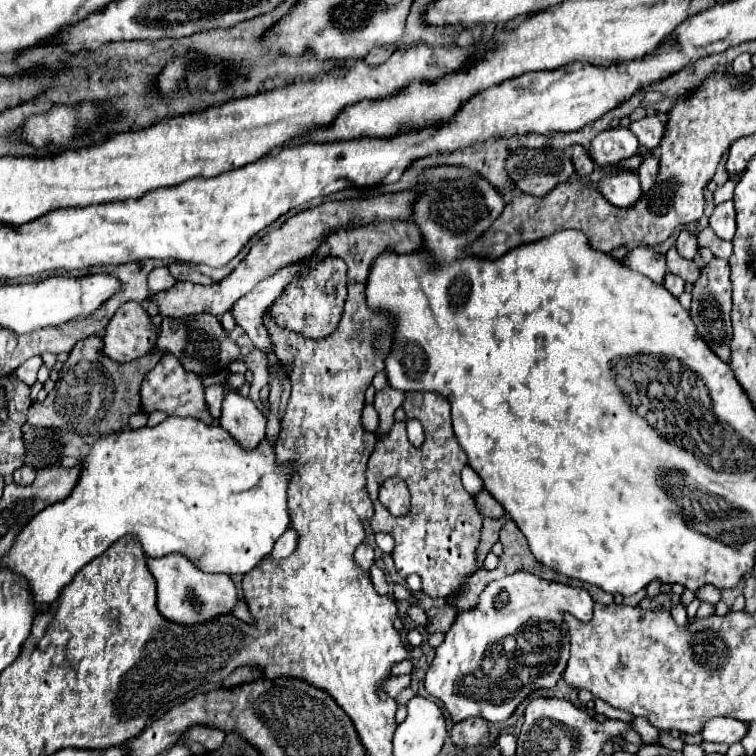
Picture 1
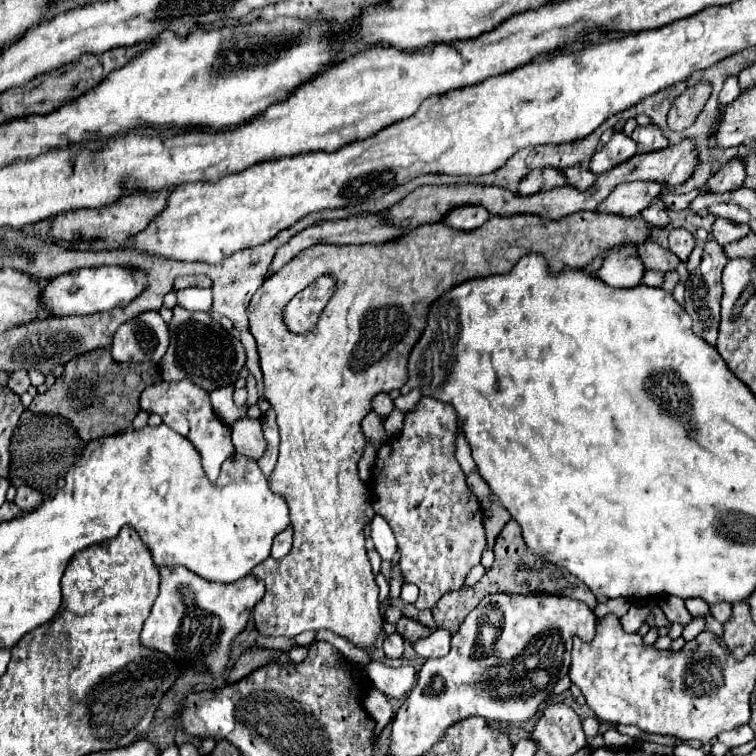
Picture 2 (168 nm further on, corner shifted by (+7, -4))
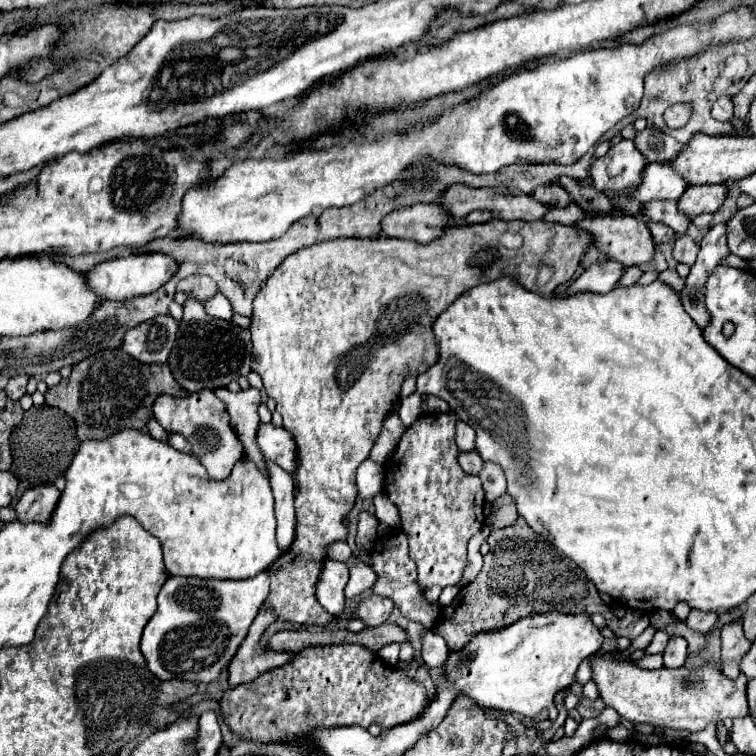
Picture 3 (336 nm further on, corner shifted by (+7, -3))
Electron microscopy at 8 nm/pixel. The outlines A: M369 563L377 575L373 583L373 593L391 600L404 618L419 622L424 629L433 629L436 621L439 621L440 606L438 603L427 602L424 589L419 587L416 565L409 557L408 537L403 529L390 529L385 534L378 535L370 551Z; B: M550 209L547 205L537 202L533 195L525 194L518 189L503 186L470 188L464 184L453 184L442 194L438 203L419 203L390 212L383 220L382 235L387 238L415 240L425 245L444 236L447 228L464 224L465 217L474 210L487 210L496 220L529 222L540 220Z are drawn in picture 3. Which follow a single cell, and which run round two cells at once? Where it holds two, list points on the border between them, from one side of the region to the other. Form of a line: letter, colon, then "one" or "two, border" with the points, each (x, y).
A: one
B: two, border (440, 200), (440, 204), (456, 223)

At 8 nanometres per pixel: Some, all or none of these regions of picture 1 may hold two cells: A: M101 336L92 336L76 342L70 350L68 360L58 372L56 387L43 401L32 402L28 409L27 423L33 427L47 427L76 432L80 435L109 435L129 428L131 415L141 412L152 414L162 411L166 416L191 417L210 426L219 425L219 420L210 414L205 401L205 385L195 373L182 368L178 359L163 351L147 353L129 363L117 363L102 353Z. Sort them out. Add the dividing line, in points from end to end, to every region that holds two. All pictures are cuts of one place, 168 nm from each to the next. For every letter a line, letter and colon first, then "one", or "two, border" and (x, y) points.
A: two, border (164, 353), (140, 383), (140, 406), (142, 408)

